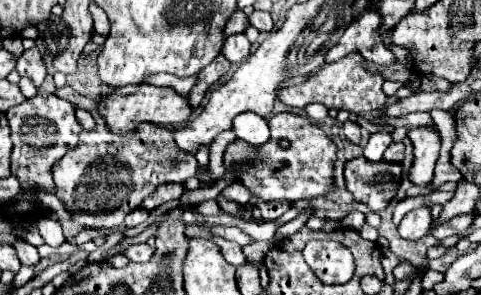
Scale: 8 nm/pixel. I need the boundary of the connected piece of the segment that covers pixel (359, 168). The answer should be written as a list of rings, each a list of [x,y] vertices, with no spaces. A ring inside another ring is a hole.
[[[363,157],[345,163],[345,187],[371,211],[381,211],[393,199],[401,177],[397,163],[369,163]]]

